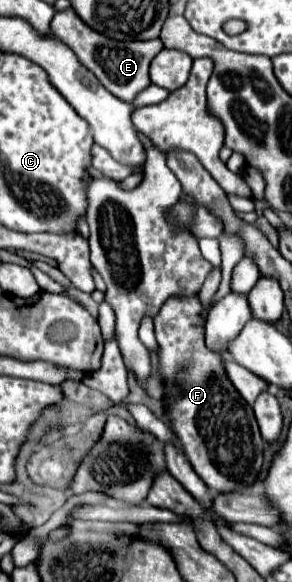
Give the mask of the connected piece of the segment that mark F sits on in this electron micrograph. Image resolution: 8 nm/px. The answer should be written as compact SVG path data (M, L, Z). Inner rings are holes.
M171 297L153 319L159 343L159 371L167 389L173 391L173 405L167 417L205 485L217 493L239 491L257 479L263 463L263 437L251 405L227 381L221 365L223 357L205 347L201 313L203 307L197 297Z

